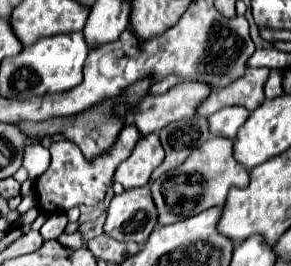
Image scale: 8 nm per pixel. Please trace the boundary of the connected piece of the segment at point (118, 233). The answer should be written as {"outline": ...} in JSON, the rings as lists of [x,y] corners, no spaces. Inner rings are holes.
{"outline":[[[149,186],[125,190],[121,196],[113,196],[107,210],[103,232],[119,242],[145,244],[157,224],[157,210],[151,200]]]}

